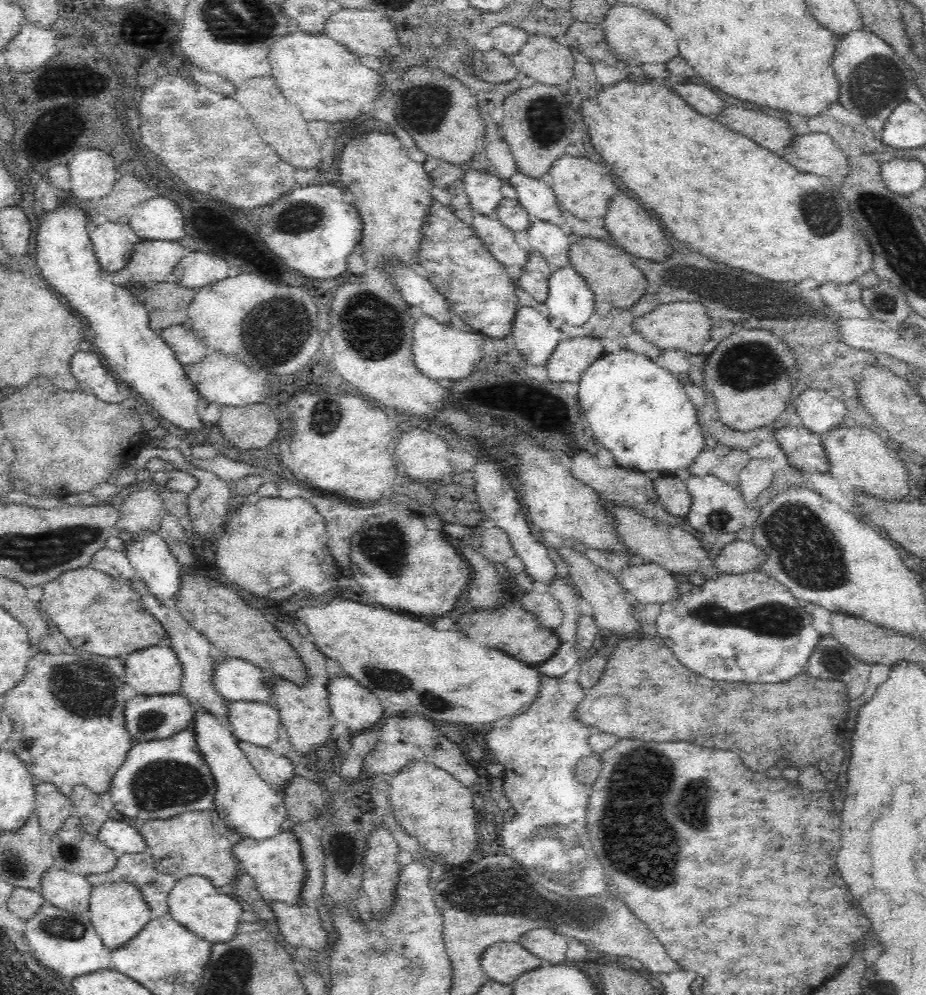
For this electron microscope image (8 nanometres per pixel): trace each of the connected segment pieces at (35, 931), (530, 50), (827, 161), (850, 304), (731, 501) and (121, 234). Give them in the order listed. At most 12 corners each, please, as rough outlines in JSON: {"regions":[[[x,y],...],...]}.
{"regions":[[[46,904],[25,923],[60,976],[113,967],[88,914]],[[529,35],[511,58],[534,81],[571,85],[563,38]],[[828,134],[795,136],[778,153],[800,172],[833,182],[847,176],[846,153]],[[824,284],[818,298],[842,318],[871,317],[862,299]],[[689,474],[684,518],[718,537],[744,527],[745,498],[712,474]],[[103,221],[89,234],[107,274],[122,270],[142,239],[128,221]]]}

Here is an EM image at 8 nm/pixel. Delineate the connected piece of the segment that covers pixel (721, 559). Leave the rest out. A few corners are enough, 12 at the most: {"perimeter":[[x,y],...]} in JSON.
{"perimeter":[[734,539],[713,560],[720,574],[757,572],[769,555],[755,542]]}

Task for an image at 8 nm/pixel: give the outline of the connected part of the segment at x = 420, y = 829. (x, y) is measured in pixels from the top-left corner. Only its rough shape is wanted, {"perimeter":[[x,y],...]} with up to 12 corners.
{"perimeter":[[422,759],[387,788],[424,854],[460,870],[478,844],[472,791]]}

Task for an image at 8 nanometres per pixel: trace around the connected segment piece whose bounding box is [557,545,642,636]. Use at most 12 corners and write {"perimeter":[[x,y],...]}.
{"perimeter":[[561,545],[562,573],[604,633],[642,624],[615,574]]}

